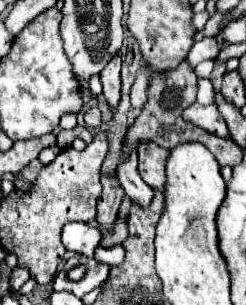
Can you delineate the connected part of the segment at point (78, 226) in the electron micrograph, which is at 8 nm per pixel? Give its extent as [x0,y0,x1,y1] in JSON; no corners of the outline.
[63,222,101,256]

